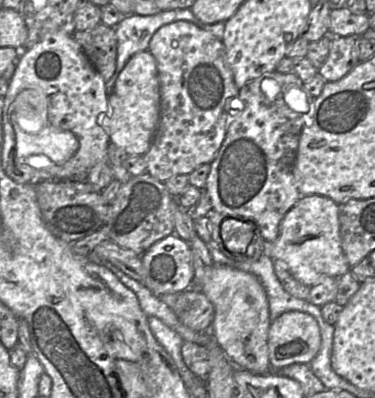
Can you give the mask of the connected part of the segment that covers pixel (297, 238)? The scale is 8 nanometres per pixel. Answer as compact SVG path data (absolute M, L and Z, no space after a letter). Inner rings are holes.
M322 195L301 197L282 219L278 238L273 243L265 240L264 252L273 260L283 260L292 276L308 287L324 278L341 277L351 267L342 249L339 204Z

